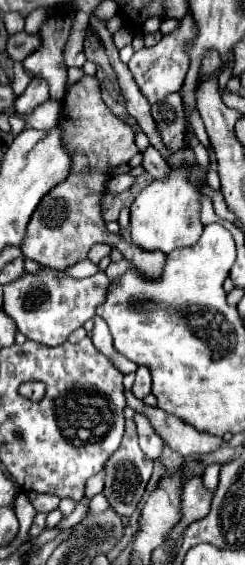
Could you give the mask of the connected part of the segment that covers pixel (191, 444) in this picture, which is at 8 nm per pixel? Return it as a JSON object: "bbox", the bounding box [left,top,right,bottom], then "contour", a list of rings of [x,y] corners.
{"bbox":[125,391,221,457],"contour":[[[125,391],[125,399],[133,411],[145,413],[149,417],[151,425],[155,427],[155,431],[159,433],[159,437],[173,451],[181,453],[183,457],[195,455],[195,453],[211,453],[211,451],[221,447],[221,437],[199,433],[193,425],[187,425],[181,419],[177,419],[177,417],[173,417],[157,407],[147,407],[131,391]]]}

